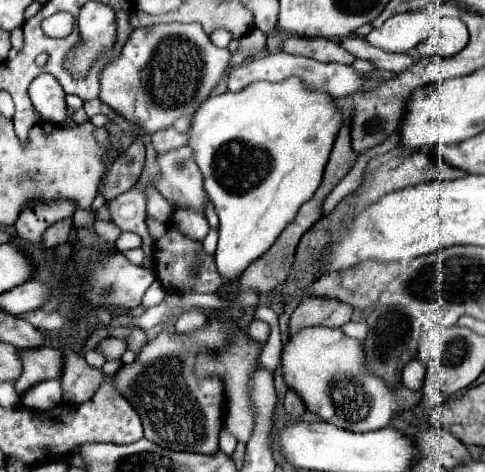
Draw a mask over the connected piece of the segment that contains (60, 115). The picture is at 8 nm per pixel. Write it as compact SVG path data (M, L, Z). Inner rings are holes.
M39 74L29 86L29 96L45 122L73 122L73 118L67 116L65 92L51 74Z

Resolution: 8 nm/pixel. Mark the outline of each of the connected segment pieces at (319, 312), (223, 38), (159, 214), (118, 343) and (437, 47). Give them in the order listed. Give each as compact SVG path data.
M303 298L303 302L291 314L289 334L293 336L307 326L341 328L345 322L349 322L351 314L353 308L345 306L343 302L333 302L329 298Z
M217 28L217 30L213 30L213 32L209 34L209 38L211 38L211 42L213 42L215 46L227 48L227 44L231 42L231 32L227 32L227 30L223 30L223 28Z
M149 190L147 192L147 214L153 216L155 220L167 224L171 220L175 212L175 206L169 204L169 200L165 200L157 190Z
M105 338L97 344L95 348L99 354L105 356L105 360L115 360L115 358L121 358L121 354L127 350L125 348L125 340L121 338Z
M439 18L435 28L429 32L429 38L423 40L417 46L417 52L421 58L425 56L439 56L447 58L465 48L465 42L469 42L467 26L461 18Z

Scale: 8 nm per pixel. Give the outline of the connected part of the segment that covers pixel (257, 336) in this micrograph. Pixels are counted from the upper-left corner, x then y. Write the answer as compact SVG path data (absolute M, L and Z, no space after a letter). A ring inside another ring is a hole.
M253 318L247 326L247 334L254 340L259 342L266 342L270 335L270 326L263 322L263 320L257 320Z

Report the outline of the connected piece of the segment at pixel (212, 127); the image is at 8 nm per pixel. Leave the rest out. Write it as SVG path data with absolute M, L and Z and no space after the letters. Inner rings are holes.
M287 78L287 80L277 82L277 84L273 84L273 82L255 82L253 86L247 86L241 92L225 92L225 94L211 96L199 106L199 110L195 112L195 116L191 120L191 128L187 130L187 136L189 136L187 146L193 150L193 158L195 158L199 170L203 174L205 192L213 200L217 216L219 216L219 244L217 244L217 250L215 250L215 264L217 264L217 270L219 270L221 276L225 276L227 280L235 280L237 276L241 276L245 272L245 268L253 260L257 260L261 254L265 254L271 248L271 244L277 240L281 230L293 220L293 214L297 214L299 206L303 202L307 202L315 194L315 190L321 184L323 170L325 170L325 164L329 160L329 154L331 154L335 136L337 136L339 124L341 124L341 114L337 114L337 110L333 110L333 100L329 96L321 94L321 92L307 90L303 86L303 82L299 82L299 78Z

